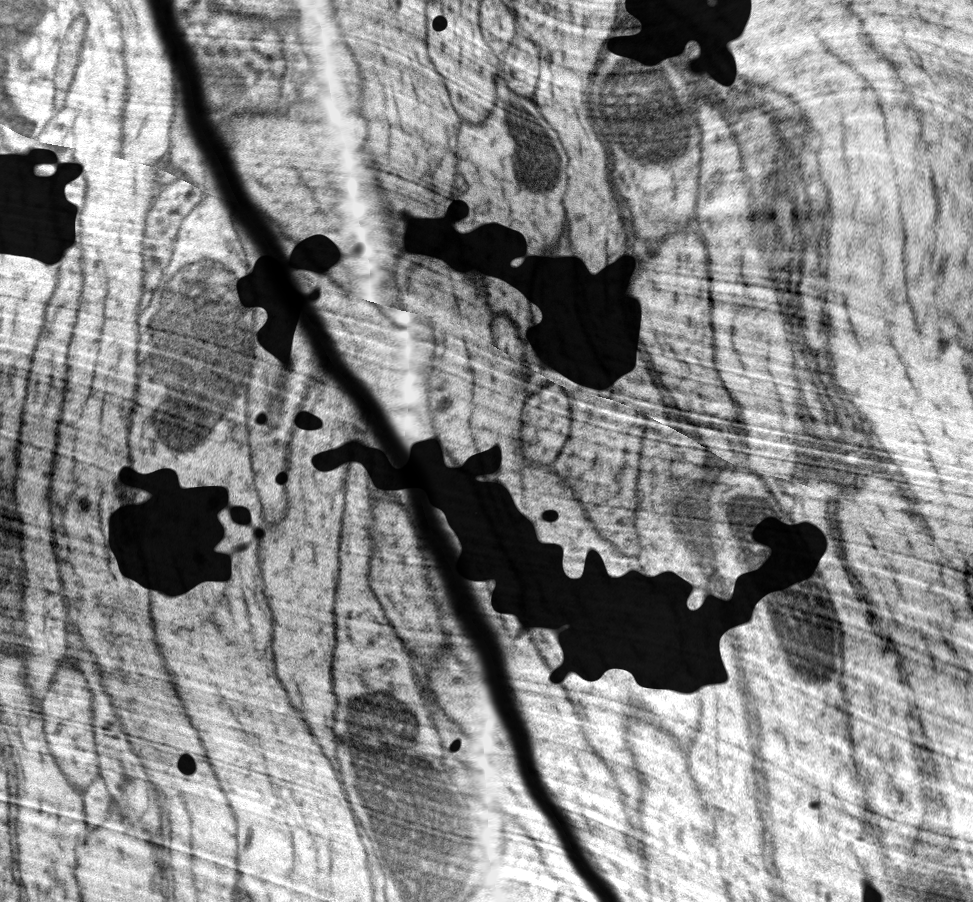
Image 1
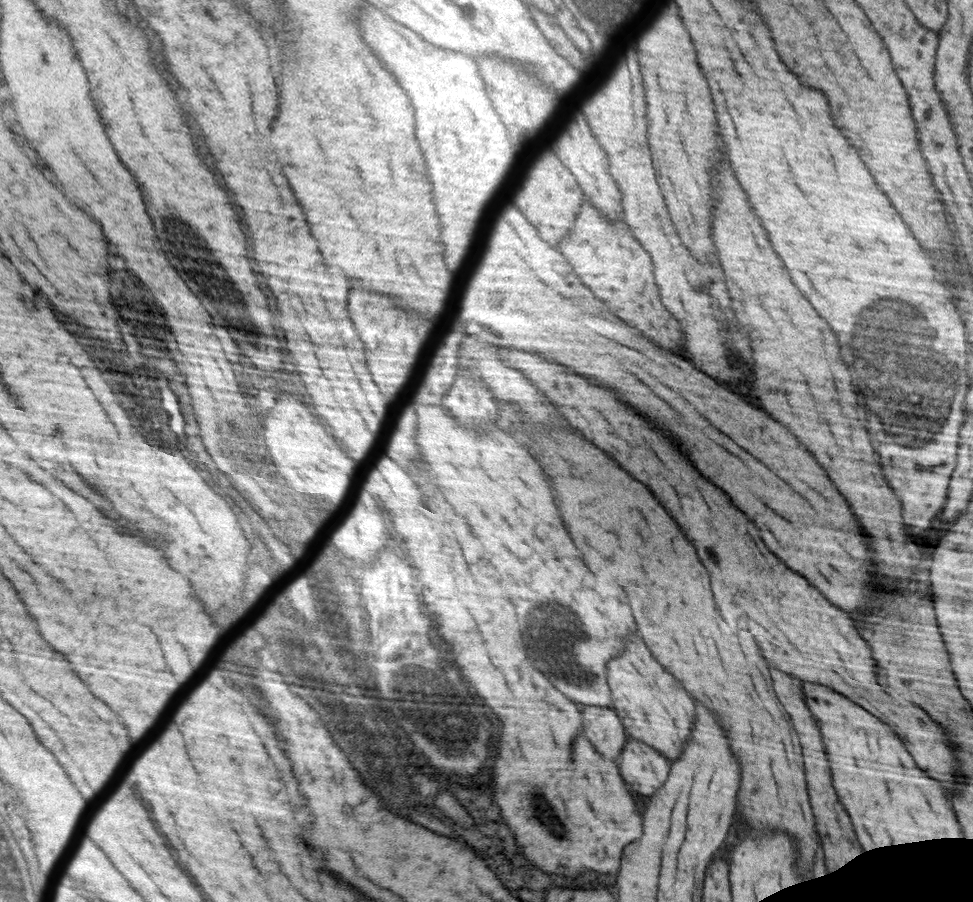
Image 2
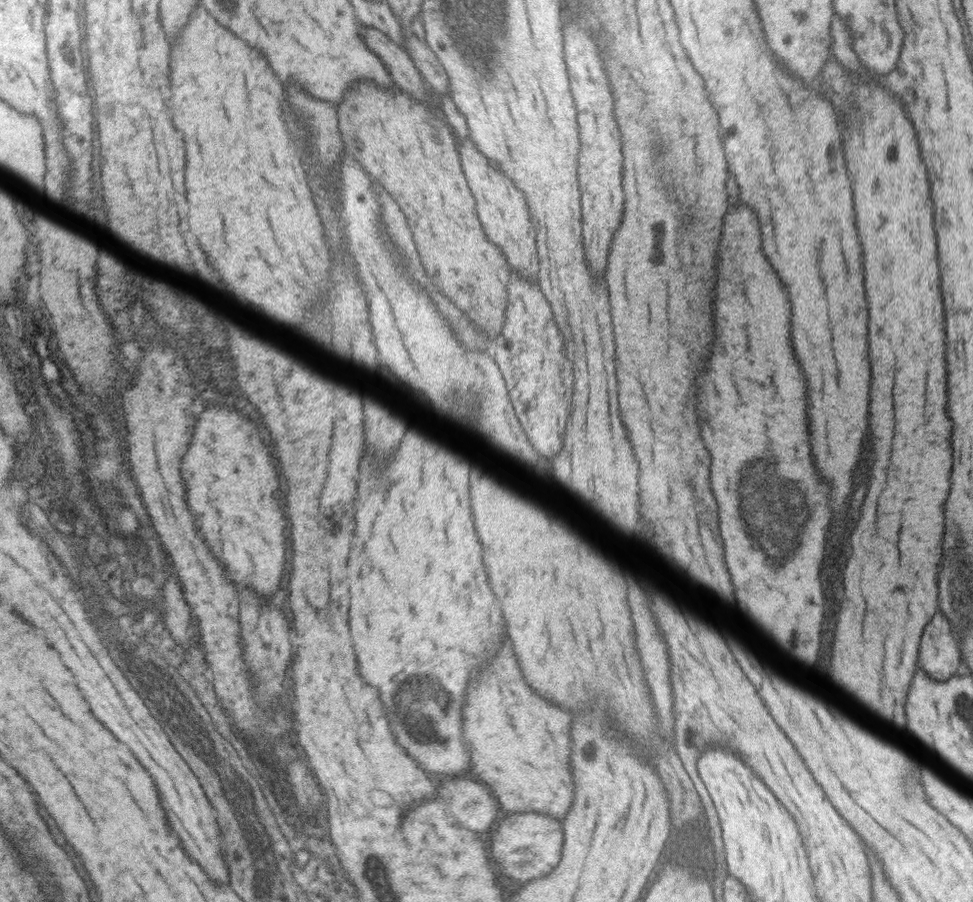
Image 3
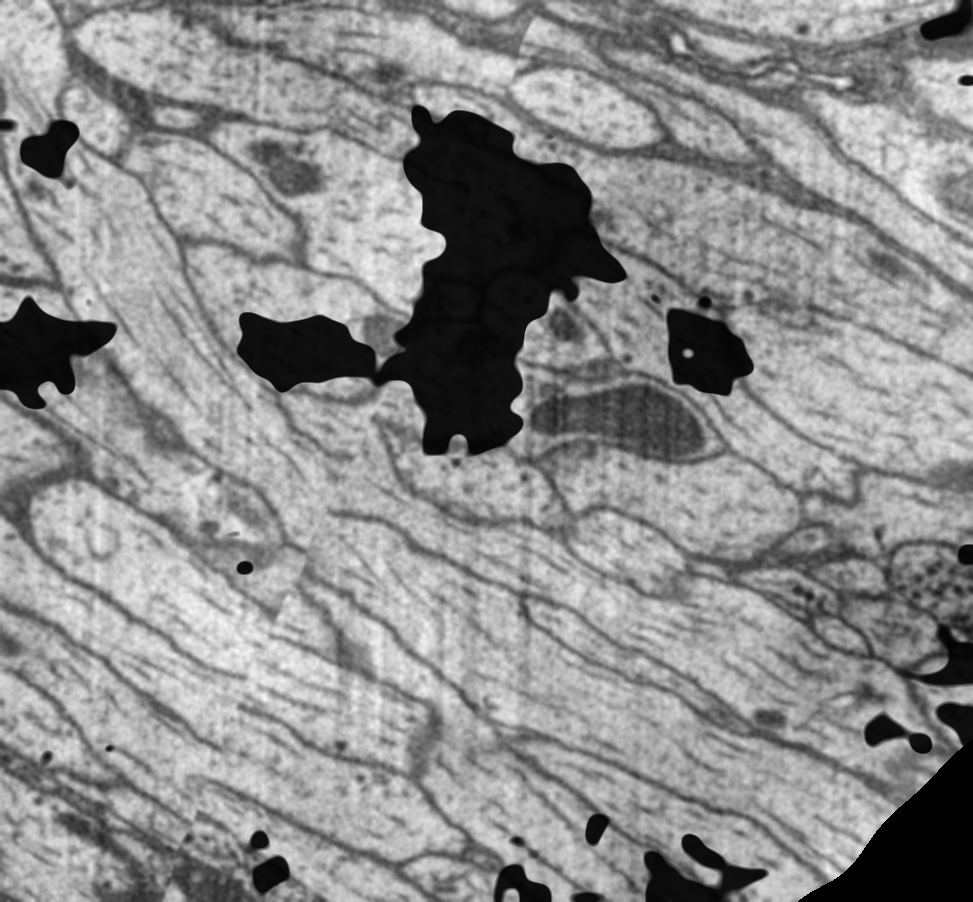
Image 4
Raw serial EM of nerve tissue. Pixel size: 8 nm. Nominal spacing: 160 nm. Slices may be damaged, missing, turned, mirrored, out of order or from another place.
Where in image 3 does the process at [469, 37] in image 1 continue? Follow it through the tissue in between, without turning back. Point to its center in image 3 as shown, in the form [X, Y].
[521, 740]

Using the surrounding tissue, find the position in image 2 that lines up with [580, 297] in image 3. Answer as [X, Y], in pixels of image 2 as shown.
[654, 186]

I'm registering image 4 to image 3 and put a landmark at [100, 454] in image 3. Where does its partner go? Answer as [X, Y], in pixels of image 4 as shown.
[673, 40]

